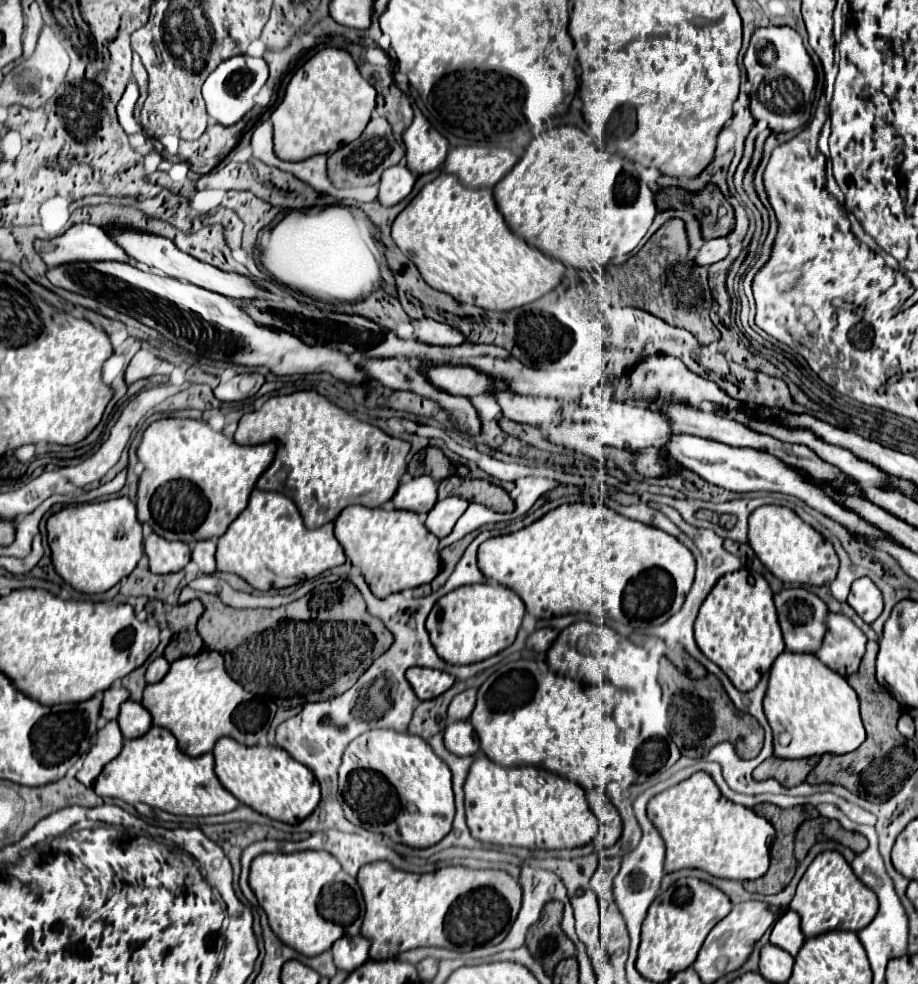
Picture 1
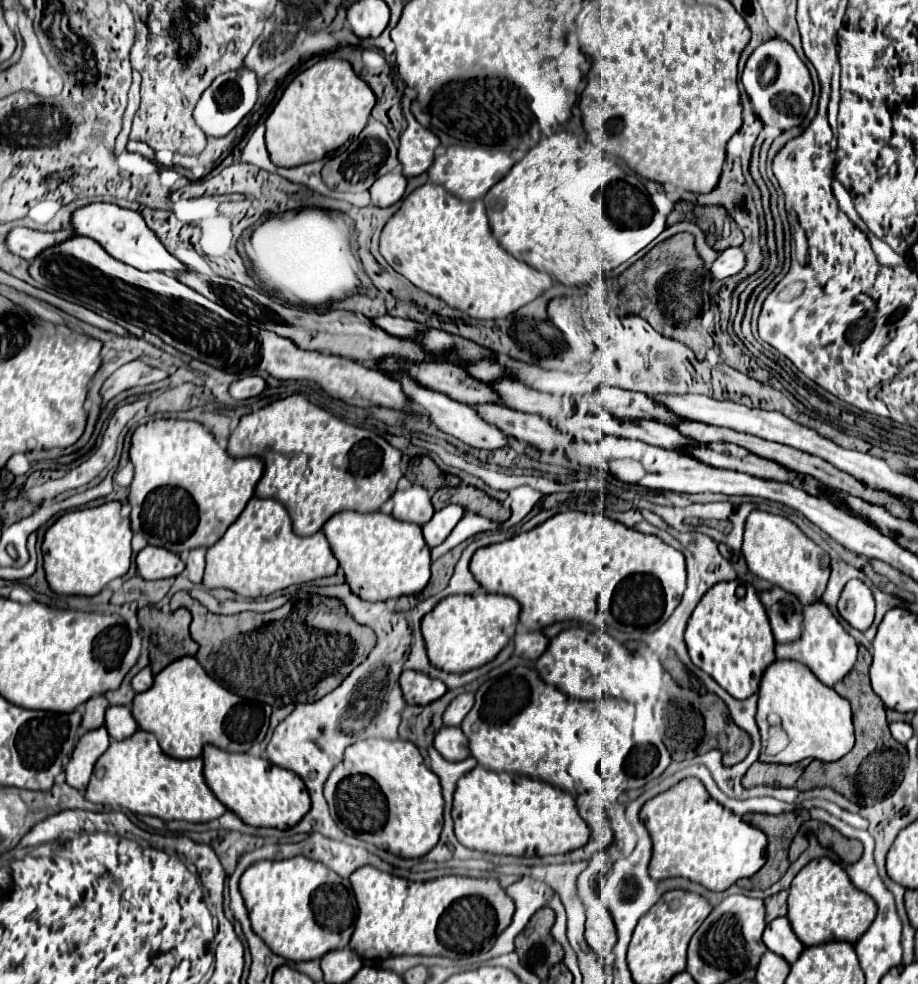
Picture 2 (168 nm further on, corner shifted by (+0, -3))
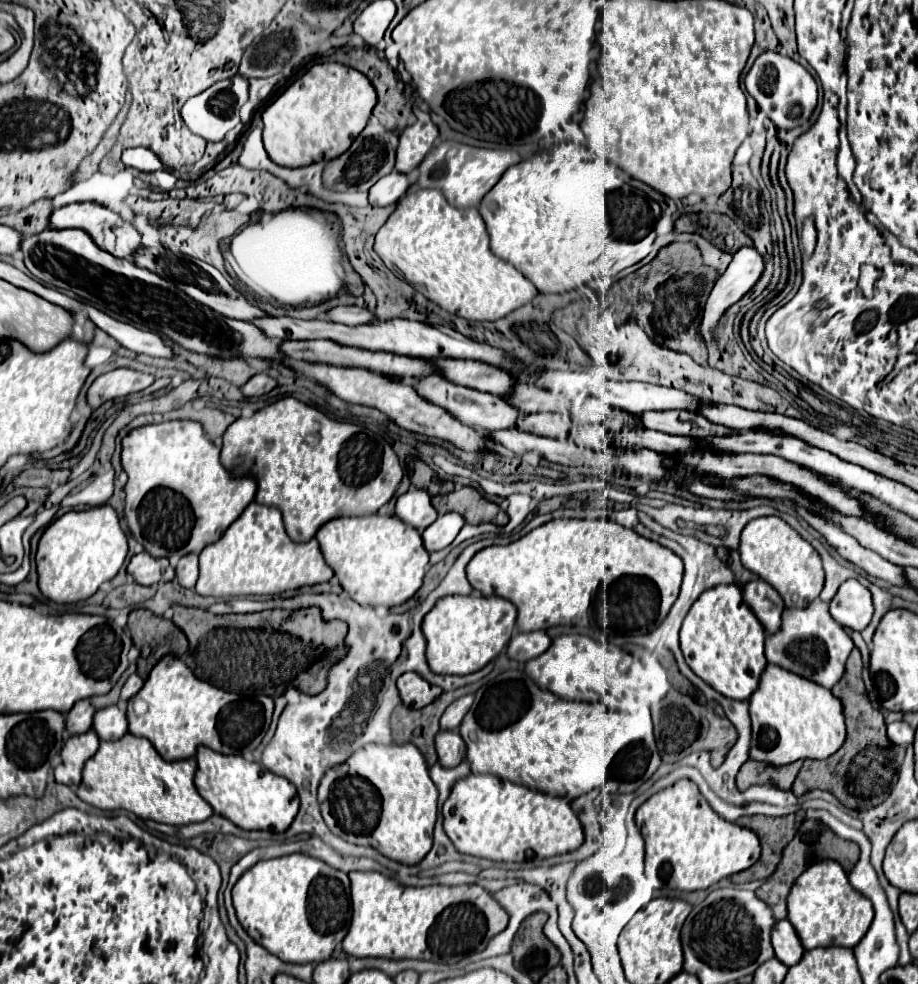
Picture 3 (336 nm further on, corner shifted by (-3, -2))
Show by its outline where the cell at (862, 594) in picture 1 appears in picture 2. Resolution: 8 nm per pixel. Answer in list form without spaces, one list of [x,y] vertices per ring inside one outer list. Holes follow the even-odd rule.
[[[851,579],[837,603],[839,615],[859,631],[865,631],[873,623],[875,615],[875,601],[871,595],[871,589],[861,581],[861,579]]]

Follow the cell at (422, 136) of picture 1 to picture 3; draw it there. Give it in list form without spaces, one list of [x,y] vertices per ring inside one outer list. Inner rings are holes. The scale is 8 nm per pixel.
[[[414,108],[416,122],[400,134],[400,144],[396,152],[396,170],[402,174],[412,172],[420,166],[426,154],[432,150],[434,140],[438,138],[438,128],[432,124],[430,114]]]

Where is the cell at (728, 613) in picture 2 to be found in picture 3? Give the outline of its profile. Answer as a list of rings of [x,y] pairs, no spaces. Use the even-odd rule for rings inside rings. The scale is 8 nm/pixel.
[[[722,584],[702,592],[692,604],[680,630],[680,648],[694,674],[732,700],[748,700],[758,688],[760,674],[768,664],[764,640],[766,630],[744,602],[738,584]]]

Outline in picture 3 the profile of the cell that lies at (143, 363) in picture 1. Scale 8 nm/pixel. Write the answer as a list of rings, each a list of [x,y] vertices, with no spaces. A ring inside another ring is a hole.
[[[116,368],[116,370],[106,372],[94,380],[94,384],[88,390],[88,404],[92,408],[98,408],[106,400],[140,392],[140,390],[148,388],[154,380],[156,380],[154,374],[148,374],[148,372]]]

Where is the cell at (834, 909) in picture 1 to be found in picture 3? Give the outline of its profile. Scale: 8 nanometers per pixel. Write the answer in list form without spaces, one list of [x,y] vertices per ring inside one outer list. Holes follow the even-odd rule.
[[[820,860],[808,866],[788,894],[788,920],[796,928],[806,950],[818,946],[854,948],[874,918],[872,902],[852,888],[846,872],[836,860]]]

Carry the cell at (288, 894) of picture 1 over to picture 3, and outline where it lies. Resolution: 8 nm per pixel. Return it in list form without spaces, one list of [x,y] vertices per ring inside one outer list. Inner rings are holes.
[[[290,854],[254,864],[236,882],[232,900],[246,932],[270,954],[292,964],[328,960],[348,934],[352,920],[348,874],[306,854]]]

